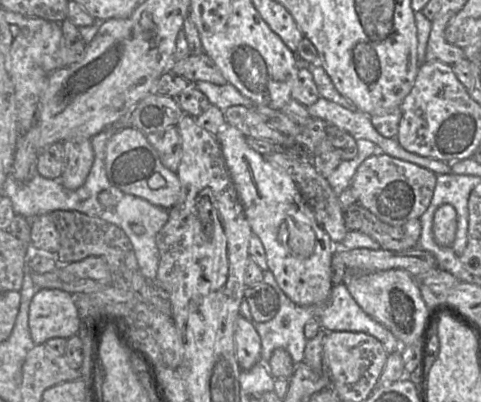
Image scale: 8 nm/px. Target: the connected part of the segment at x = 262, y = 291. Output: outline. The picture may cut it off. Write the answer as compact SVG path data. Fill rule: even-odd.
M255 284L248 286L244 291L239 315L254 323L273 319L280 308L278 293L286 295L279 285Z

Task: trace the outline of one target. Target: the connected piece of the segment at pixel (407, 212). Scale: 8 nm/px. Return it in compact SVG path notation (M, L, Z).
M373 154L357 168L351 181L356 202L381 221L401 226L411 219L419 219L430 205L437 174L417 164L387 154Z

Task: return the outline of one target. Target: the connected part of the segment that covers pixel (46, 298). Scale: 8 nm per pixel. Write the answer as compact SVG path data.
M40 288L33 296L29 307L29 330L35 345L44 344L51 338L70 338L77 335L82 320L76 305L75 296L54 288Z

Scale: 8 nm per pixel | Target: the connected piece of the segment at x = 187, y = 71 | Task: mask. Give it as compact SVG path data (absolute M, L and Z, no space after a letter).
M189 16L185 19L182 32L192 53L183 59L176 60L171 67L170 73L194 83L211 82L218 85L226 84L227 81L219 68L204 53L198 30L189 19Z

